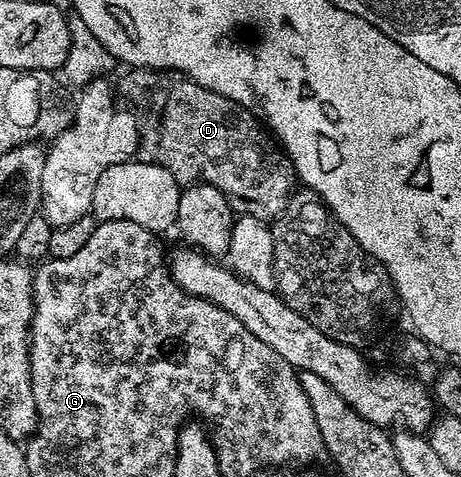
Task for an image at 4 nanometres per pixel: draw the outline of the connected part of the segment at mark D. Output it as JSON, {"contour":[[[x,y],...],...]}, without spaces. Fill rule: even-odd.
{"contour":[[[190,81],[175,83],[163,103],[163,124],[159,127],[159,157],[157,163],[167,169],[180,185],[200,181],[221,189],[232,211],[264,221],[274,221],[282,215],[297,187],[295,168],[277,146],[276,140],[265,130],[264,124],[237,101],[213,93],[211,87],[202,87]]]}

